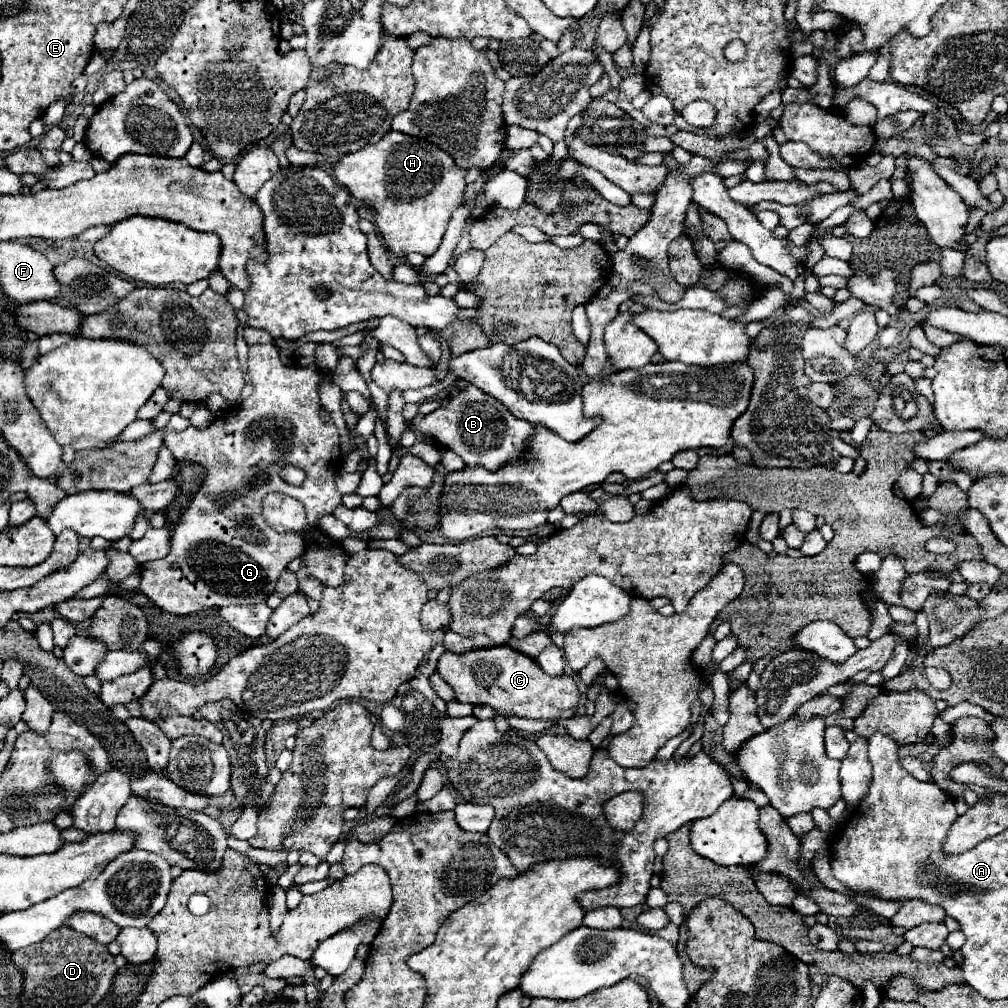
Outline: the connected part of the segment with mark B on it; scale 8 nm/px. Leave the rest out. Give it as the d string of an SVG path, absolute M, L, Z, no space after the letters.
M472 384L460 390L454 398L448 400L448 404L440 406L438 410L430 414L416 414L412 424L422 436L432 438L440 448L448 448L458 454L466 462L466 466L480 466L492 472L496 472L506 462L524 458L534 434L532 424L514 418L508 408L504 408L504 404L480 392Z

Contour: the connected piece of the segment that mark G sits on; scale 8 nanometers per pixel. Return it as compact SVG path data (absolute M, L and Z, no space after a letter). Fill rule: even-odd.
M274 344L250 346L248 354L248 374L252 380L252 394L240 406L232 408L228 414L216 418L208 428L188 426L184 432L166 432L164 446L180 462L196 463L206 468L206 478L190 508L182 514L180 524L172 530L172 552L140 568L140 590L154 600L158 608L172 614L194 614L206 608L224 608L230 604L248 606L266 602L274 594L276 582L282 570L294 558L304 554L302 534L278 534L262 518L262 498L268 492L284 492L298 498L306 506L310 522L316 524L324 514L332 514L342 502L342 494L336 490L335 476L342 468L343 457L338 428L332 422L320 418L320 398L318 384L324 380L320 366L302 366L298 362L284 364L280 360L280 348ZM286 466L298 466L306 472L302 486L290 486L280 478L280 470Z

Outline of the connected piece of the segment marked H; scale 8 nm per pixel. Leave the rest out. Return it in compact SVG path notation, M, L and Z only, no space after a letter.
M388 132L380 142L342 156L334 166L334 176L372 210L384 246L398 258L410 252L424 256L436 252L452 210L460 204L466 188L466 170L456 168L444 150L402 132Z

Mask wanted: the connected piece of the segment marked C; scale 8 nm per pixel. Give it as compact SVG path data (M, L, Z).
M492 646L470 652L444 652L438 660L436 672L450 684L456 692L456 700L468 704L488 704L498 712L508 712L534 720L558 720L558 718L574 718L580 690L576 680L568 674L550 676L546 674L538 662L510 646Z

